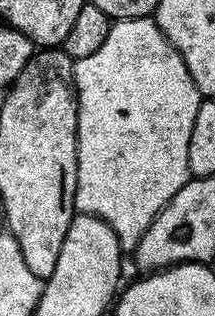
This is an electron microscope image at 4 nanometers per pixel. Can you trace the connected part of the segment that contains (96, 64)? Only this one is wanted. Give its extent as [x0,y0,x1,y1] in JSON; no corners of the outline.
[75,17,199,251]

